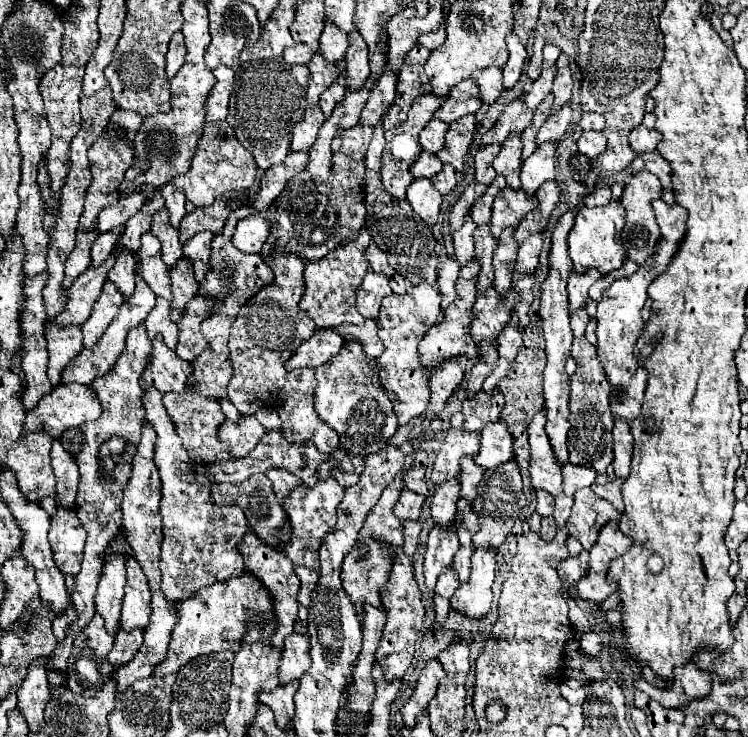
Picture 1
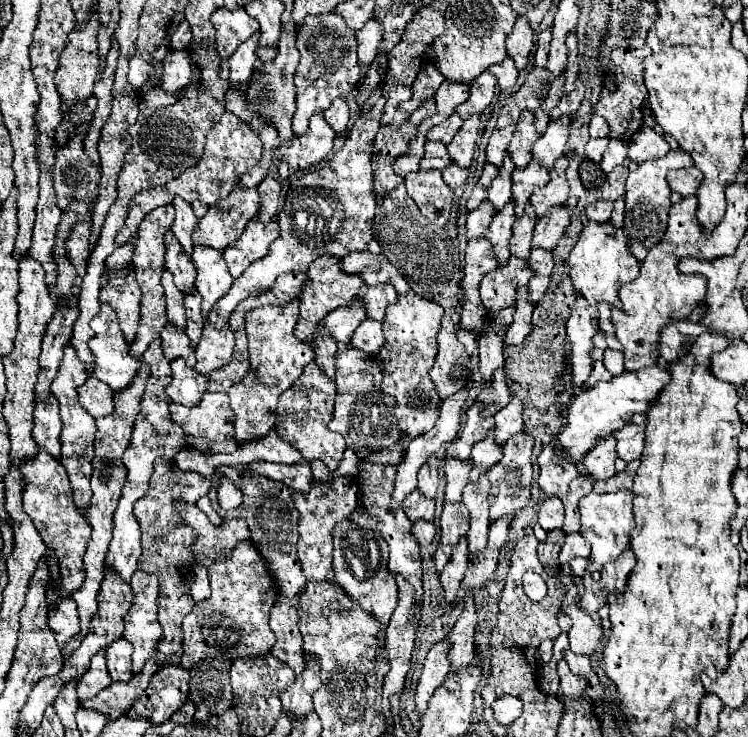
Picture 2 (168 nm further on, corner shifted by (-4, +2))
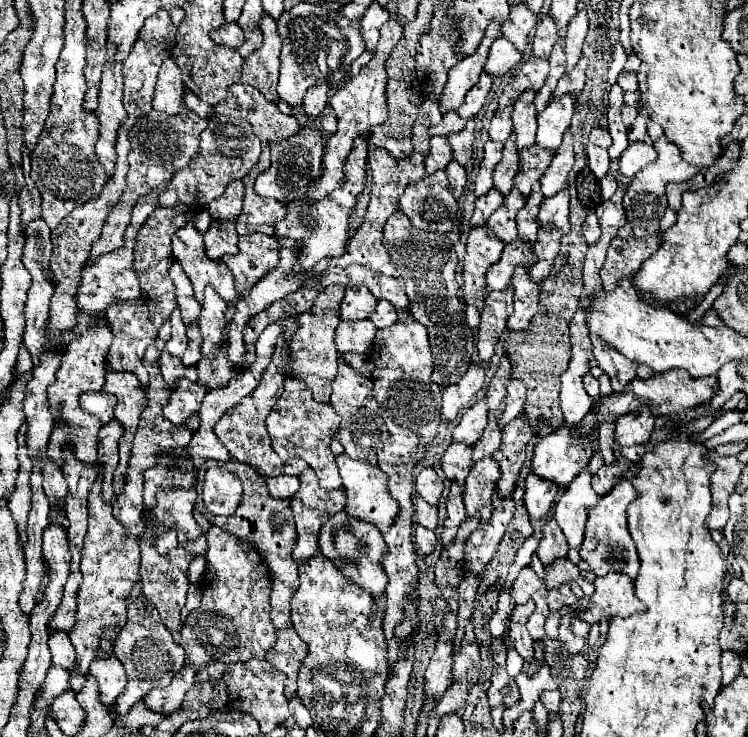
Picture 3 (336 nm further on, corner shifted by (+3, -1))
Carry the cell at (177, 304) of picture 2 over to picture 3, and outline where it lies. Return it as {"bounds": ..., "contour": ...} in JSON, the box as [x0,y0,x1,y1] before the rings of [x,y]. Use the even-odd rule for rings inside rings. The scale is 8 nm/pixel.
{"bounds":[166,308,186,358],"contour":[[[178,308],[172,312],[170,324],[172,324],[172,336],[166,342],[166,352],[182,358],[182,354],[186,350],[186,326],[182,322],[182,316],[178,314]]]}

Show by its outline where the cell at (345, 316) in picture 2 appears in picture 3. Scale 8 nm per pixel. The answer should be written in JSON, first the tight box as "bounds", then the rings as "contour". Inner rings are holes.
{"bounds":[340,286,376,322],"contour":[[[348,286],[340,304],[342,322],[360,322],[366,320],[376,306],[376,298],[366,286]]]}

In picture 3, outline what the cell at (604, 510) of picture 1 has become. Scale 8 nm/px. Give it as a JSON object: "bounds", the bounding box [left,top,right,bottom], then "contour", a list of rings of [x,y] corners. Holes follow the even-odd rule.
{"bounds":[580,480,640,578],"contour":[[[624,480],[616,484],[608,494],[600,496],[598,504],[588,510],[588,522],[586,522],[586,538],[580,548],[580,556],[590,568],[596,572],[596,576],[604,576],[612,570],[624,572],[630,578],[636,578],[640,562],[638,562],[638,552],[636,546],[628,534],[628,524],[626,524],[626,508],[630,502],[638,498],[634,486],[630,480]]]}

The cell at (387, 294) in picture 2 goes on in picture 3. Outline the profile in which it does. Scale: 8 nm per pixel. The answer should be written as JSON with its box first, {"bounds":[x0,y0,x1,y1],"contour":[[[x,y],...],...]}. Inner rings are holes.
{"bounds":[370,300,396,328],"contour":[[[378,300],[374,314],[370,316],[370,320],[374,322],[376,328],[386,328],[392,326],[396,322],[396,310],[388,300]]]}

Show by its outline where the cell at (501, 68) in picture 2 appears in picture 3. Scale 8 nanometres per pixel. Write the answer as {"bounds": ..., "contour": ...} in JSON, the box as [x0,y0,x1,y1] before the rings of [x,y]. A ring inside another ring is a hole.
{"bounds":[484,36,522,76],"contour":[[[500,36],[494,40],[494,46],[490,48],[490,56],[486,60],[484,72],[490,76],[504,76],[520,60],[522,60],[522,54],[518,50],[514,50],[514,44]]]}

